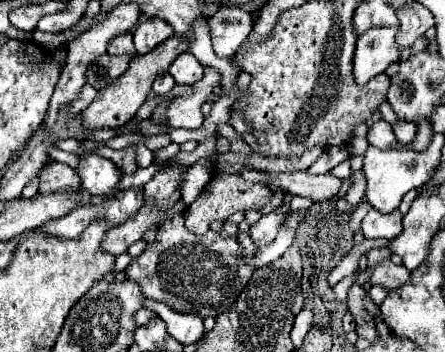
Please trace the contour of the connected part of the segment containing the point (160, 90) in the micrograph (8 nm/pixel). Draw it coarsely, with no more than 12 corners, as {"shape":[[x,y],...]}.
{"shape":[[165,73],[156,78],[153,92],[165,95],[175,86],[175,80]]}

